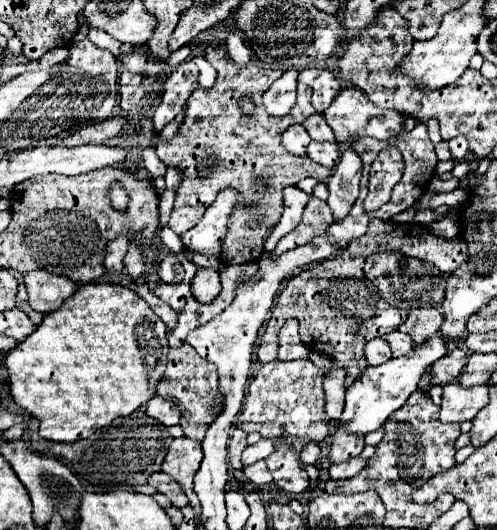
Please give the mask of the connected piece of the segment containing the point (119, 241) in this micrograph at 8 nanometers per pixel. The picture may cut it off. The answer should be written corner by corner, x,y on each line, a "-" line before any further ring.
119,236
115,238
105,252
105,268
109,272
121,272
123,270
123,258
129,250
129,238
127,236

